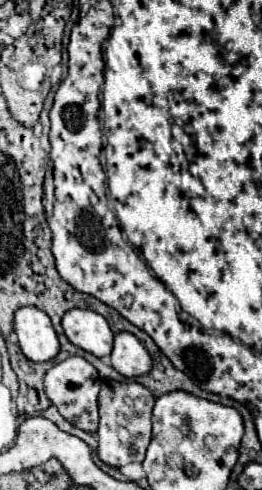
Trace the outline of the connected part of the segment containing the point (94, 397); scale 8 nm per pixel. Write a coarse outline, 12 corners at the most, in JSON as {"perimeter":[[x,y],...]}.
{"perimeter":[[84,357],[44,377],[52,405],[72,425],[98,429],[100,373]]}

